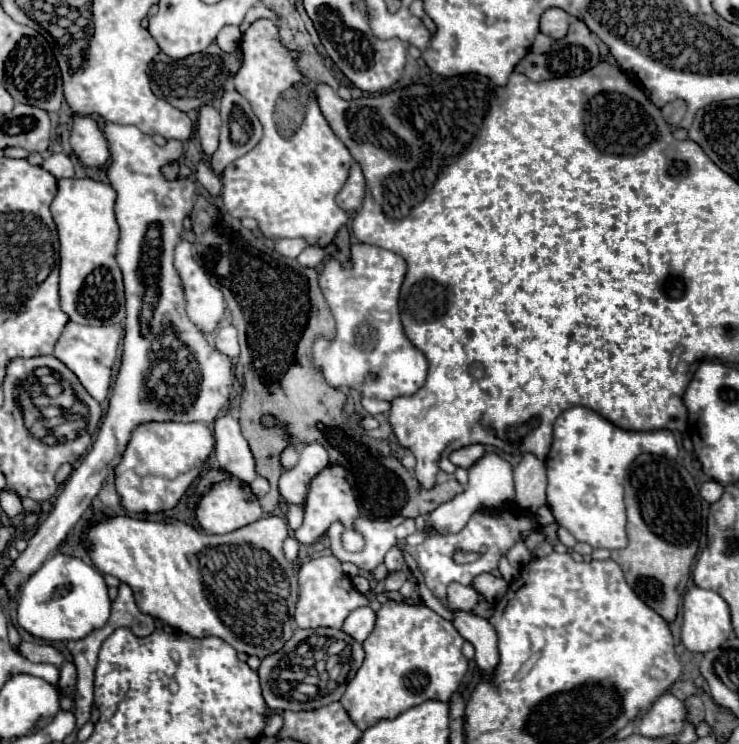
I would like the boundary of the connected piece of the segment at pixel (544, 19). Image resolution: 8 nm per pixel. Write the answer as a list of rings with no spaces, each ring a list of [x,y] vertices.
[[[548,8],[542,16],[540,16],[540,32],[558,40],[566,36],[570,24],[570,14],[566,14],[560,8]]]

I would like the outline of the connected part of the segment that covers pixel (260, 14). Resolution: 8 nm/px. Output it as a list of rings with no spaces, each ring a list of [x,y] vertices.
[[[266,6],[252,8],[252,10],[250,10],[250,14],[246,16],[246,20],[240,24],[240,32],[242,32],[242,36],[244,36],[244,32],[248,30],[248,26],[250,26],[252,22],[256,22],[256,20],[260,20],[260,18],[270,18],[270,16],[272,16],[272,12],[270,12]]]

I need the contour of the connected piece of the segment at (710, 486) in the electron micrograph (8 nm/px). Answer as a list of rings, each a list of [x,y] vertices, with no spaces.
[[[708,480],[702,484],[700,488],[700,496],[706,500],[706,502],[716,502],[720,496],[722,496],[722,484],[716,482],[716,480]]]

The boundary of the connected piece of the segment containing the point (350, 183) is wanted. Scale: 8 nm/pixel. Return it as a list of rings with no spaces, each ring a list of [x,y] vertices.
[[[352,162],[350,176],[348,176],[342,192],[336,196],[336,202],[342,210],[352,212],[362,206],[362,200],[364,200],[364,174],[362,174],[362,168],[356,162]]]

